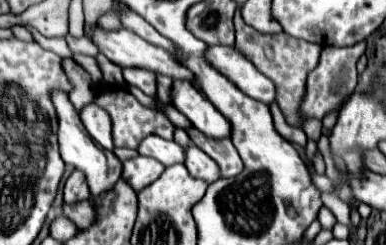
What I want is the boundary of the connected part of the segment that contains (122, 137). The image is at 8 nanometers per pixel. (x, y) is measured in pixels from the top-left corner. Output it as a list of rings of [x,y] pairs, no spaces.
[[[95,87],[95,97],[93,103],[103,107],[112,121],[112,135],[116,148],[129,147],[129,149],[137,149],[139,141],[147,135],[159,135],[163,139],[173,139],[173,123],[159,111],[147,109],[143,107],[127,89],[121,87]]]

